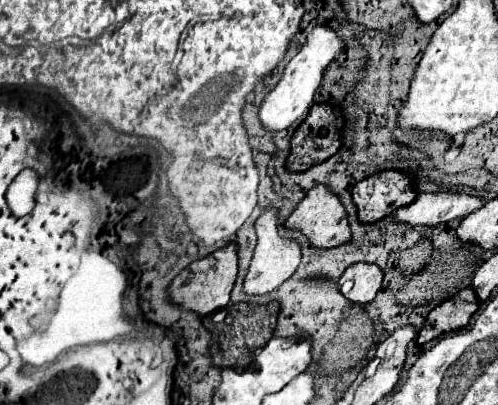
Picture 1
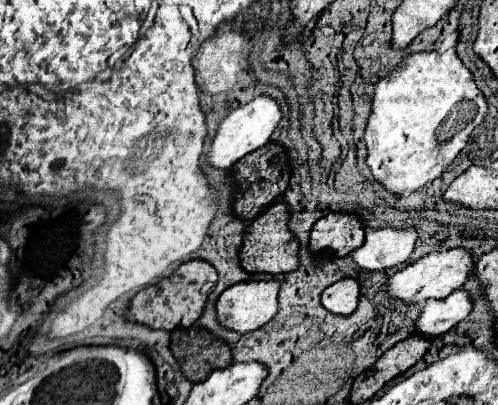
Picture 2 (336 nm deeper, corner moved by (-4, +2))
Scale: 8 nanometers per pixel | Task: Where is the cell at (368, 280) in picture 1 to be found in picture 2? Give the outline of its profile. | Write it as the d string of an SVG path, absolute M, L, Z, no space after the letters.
M344 277L332 283L328 289L324 289L322 305L336 315L350 315L358 307L358 297L360 297L360 283L352 277Z

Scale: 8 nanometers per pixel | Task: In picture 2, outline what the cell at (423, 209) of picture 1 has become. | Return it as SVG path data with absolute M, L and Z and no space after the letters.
M416 227L366 229L366 241L362 247L352 251L352 257L358 267L368 271L376 271L378 267L394 267L410 257L416 239Z

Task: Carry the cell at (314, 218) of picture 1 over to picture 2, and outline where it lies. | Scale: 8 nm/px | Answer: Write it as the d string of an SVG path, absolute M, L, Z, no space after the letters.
M284 199L272 203L266 211L262 211L246 229L244 233L244 243L240 249L240 261L242 267L248 273L288 273L298 269L300 265L300 257L298 257L298 239L296 235L290 231L288 223L290 223L290 211L288 211L288 203Z

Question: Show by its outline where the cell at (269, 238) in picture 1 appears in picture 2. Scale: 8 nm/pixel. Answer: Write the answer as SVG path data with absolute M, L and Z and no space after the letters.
M242 281L228 287L218 303L218 321L238 333L250 333L278 311L280 281Z

